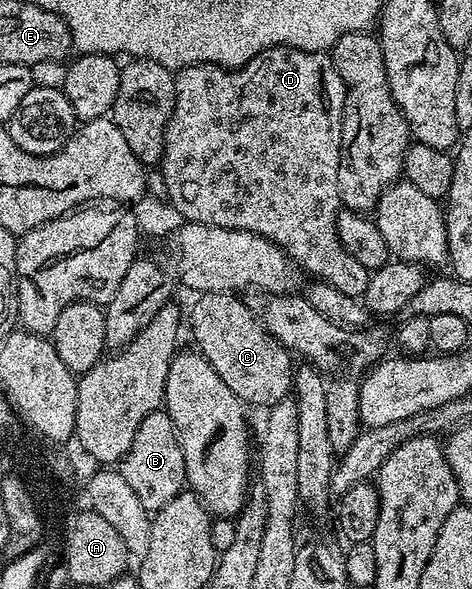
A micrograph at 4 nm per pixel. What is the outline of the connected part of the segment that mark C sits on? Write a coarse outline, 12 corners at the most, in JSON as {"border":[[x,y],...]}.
{"border":[[201,292],[195,347],[245,405],[292,391],[293,353],[239,295]]}

